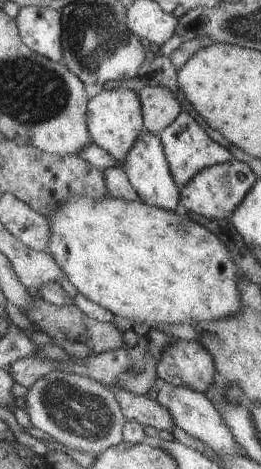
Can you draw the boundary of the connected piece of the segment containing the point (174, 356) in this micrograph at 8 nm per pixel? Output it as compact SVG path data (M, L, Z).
M178 338L173 340L173 344L169 344L169 346L165 346L161 350L161 356L157 361L155 374L163 382L167 382L167 384L185 386L185 388L191 388L191 390L195 390L195 392L200 392L204 395L209 393L209 388L218 379L211 354L207 352L207 349L198 341L187 341Z

